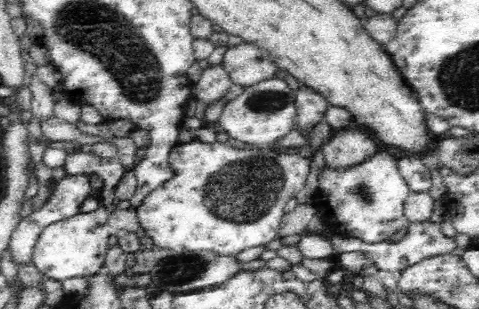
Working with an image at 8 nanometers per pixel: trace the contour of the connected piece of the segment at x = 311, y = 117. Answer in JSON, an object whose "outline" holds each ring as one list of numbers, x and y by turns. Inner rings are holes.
{"outline":[[302,86,296,90,295,99,298,108,297,131,310,131,316,127,331,106,326,97,309,87]]}

